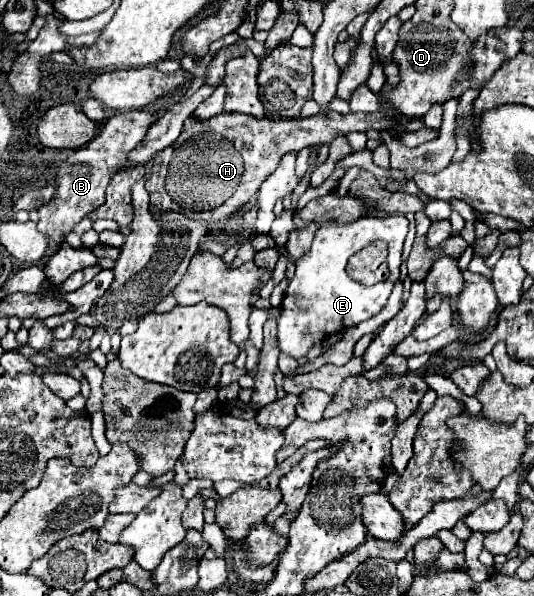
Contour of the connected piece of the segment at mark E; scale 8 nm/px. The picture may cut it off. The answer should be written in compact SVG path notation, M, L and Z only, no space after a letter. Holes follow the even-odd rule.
M366 214L352 224L328 222L318 228L310 252L296 264L296 274L288 284L286 298L282 302L282 312L278 318L278 346L284 354L292 358L302 358L316 344L322 344L330 334L352 328L372 316L376 316L388 302L388 298L400 276L402 244L408 234L408 220L402 214L374 216ZM384 240L390 248L388 266L390 277L371 287L362 286L346 274L346 262L352 254L364 246Z

